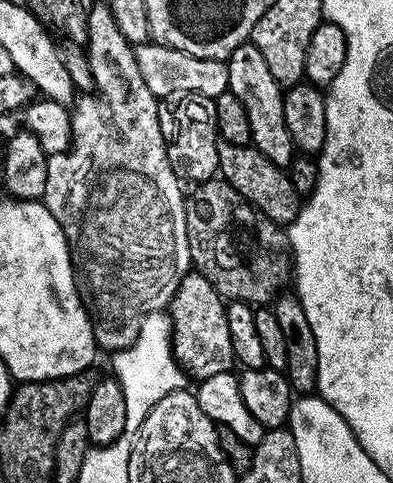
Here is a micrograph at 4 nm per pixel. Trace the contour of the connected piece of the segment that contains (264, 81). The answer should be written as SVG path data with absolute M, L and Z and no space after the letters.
M250 43L239 45L228 56L228 92L238 95L242 107L246 107L246 115L250 118L250 135L252 144L270 163L281 167L291 165L294 156L294 146L290 139L290 131L286 131L286 111L284 110L285 90L274 79L266 59Z

